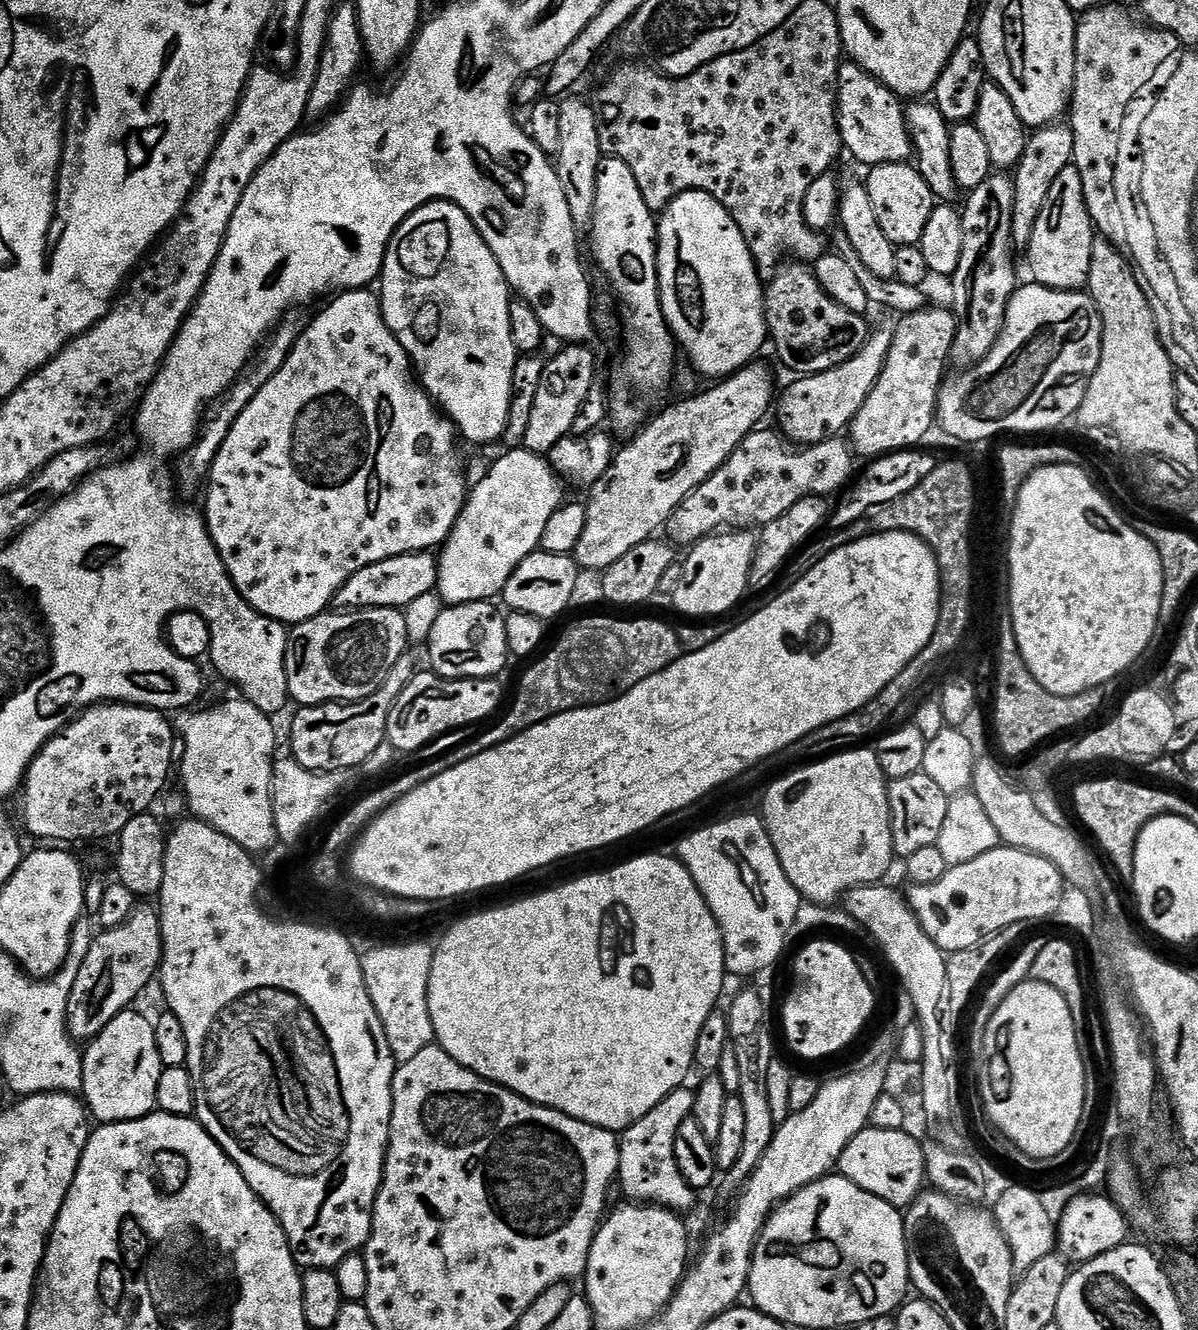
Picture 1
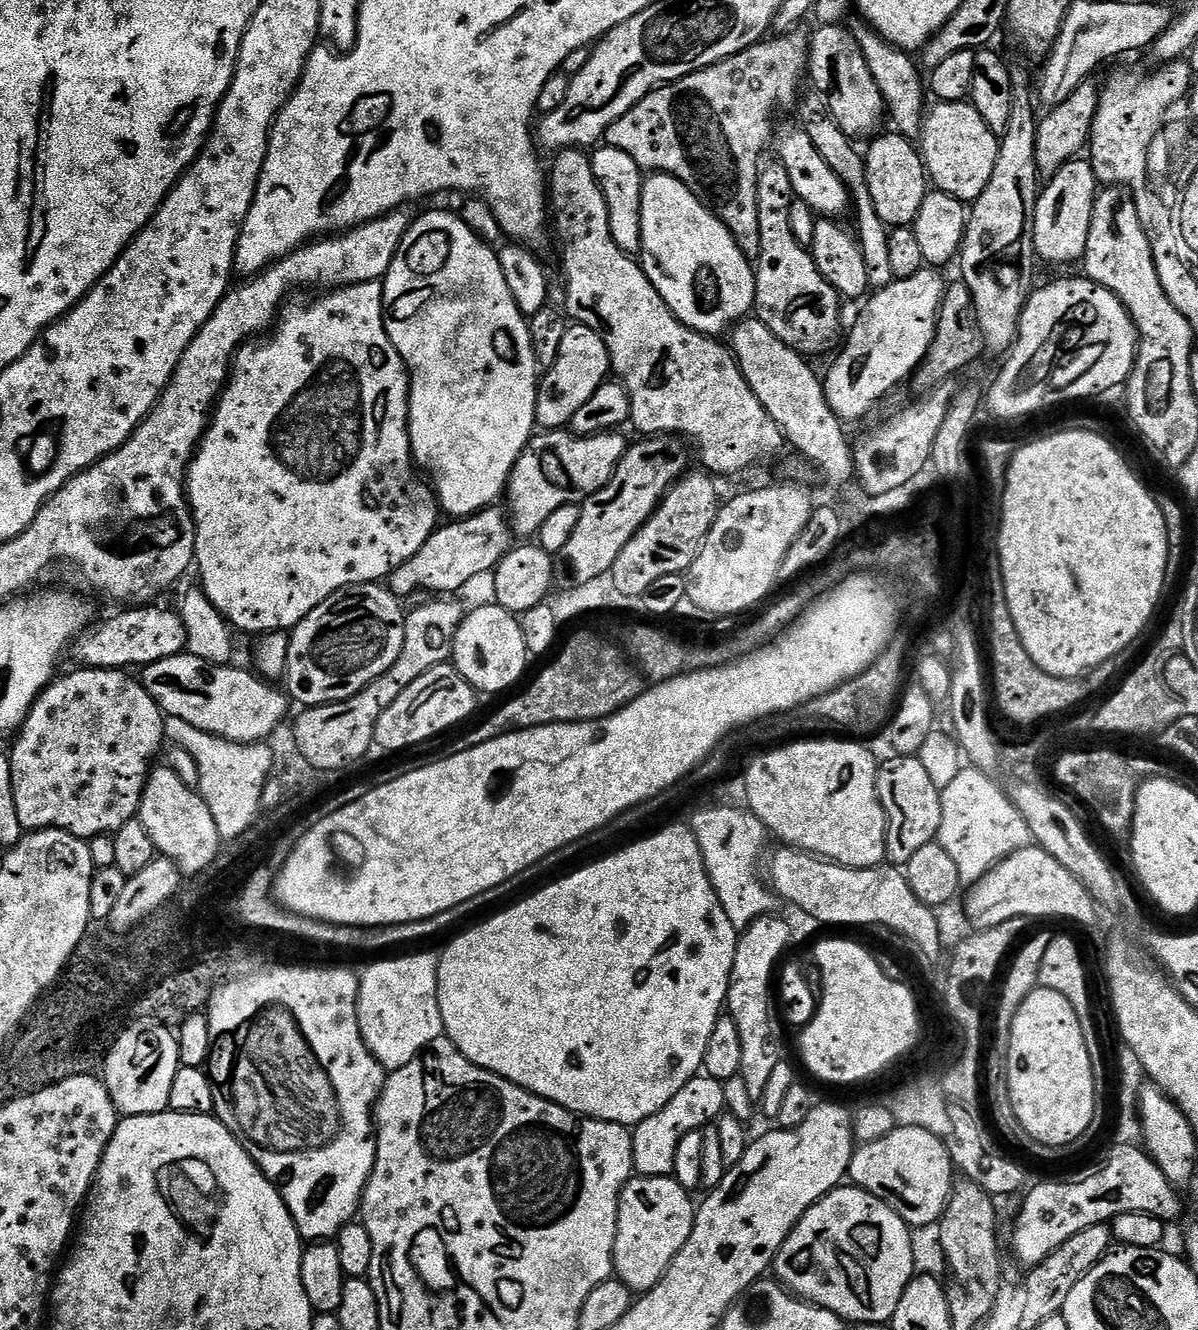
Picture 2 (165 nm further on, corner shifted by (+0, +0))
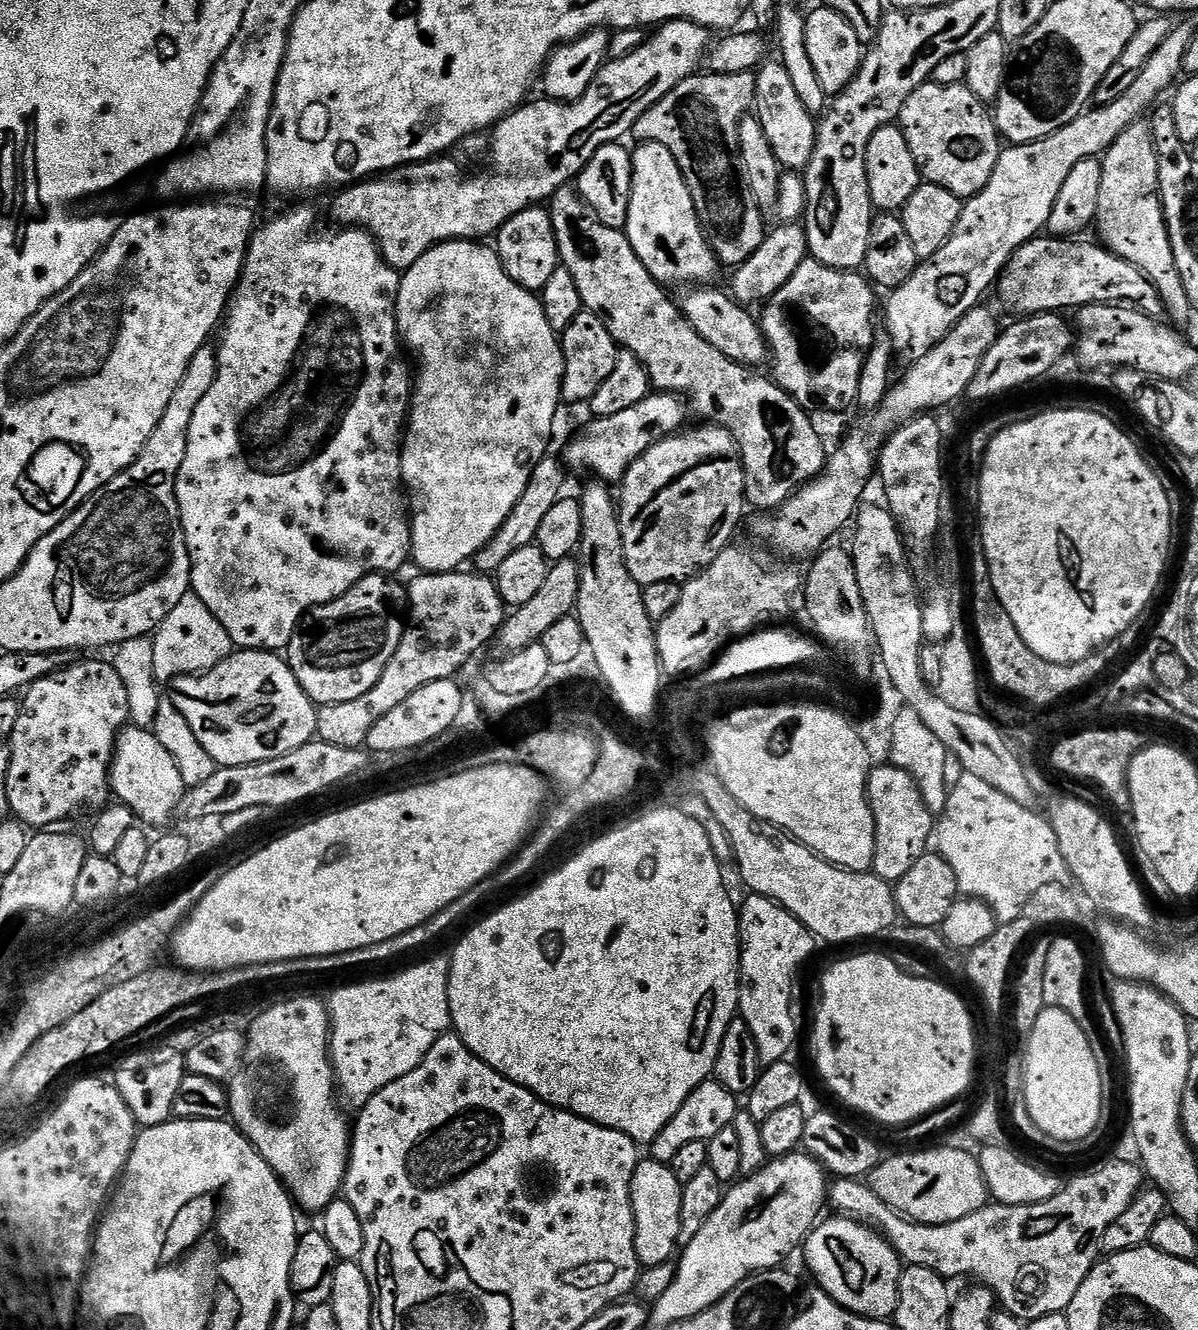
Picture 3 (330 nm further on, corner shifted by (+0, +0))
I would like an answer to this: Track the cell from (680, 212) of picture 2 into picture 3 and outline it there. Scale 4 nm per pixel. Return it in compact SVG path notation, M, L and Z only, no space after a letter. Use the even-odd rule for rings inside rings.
M658 142L640 144L632 152L632 193L626 235L634 254L650 270L655 280L665 286L704 286L716 276L718 261L706 229L696 212L694 198L684 181L674 154Z

